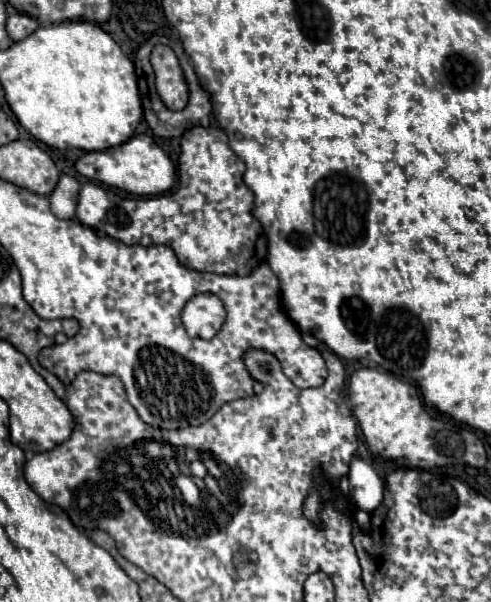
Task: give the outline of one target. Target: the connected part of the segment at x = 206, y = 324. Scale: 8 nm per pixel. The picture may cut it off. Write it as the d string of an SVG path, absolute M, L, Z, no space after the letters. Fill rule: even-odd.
M197 294L185 304L181 320L191 338L211 340L225 322L223 302L215 294Z

